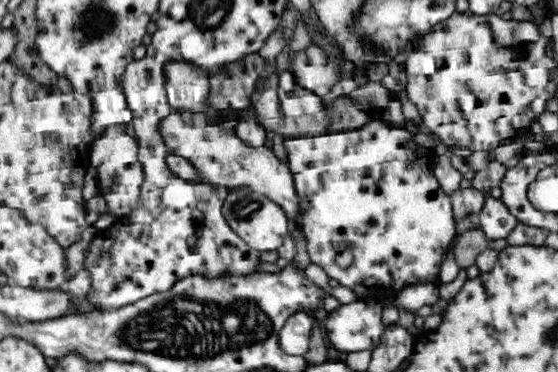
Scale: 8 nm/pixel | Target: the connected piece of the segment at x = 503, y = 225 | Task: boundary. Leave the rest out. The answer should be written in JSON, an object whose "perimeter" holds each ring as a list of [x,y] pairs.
{"perimeter":[[[486,195],[484,206],[479,212],[480,228],[489,240],[506,238],[516,226],[517,218],[501,201],[491,195]]]}

